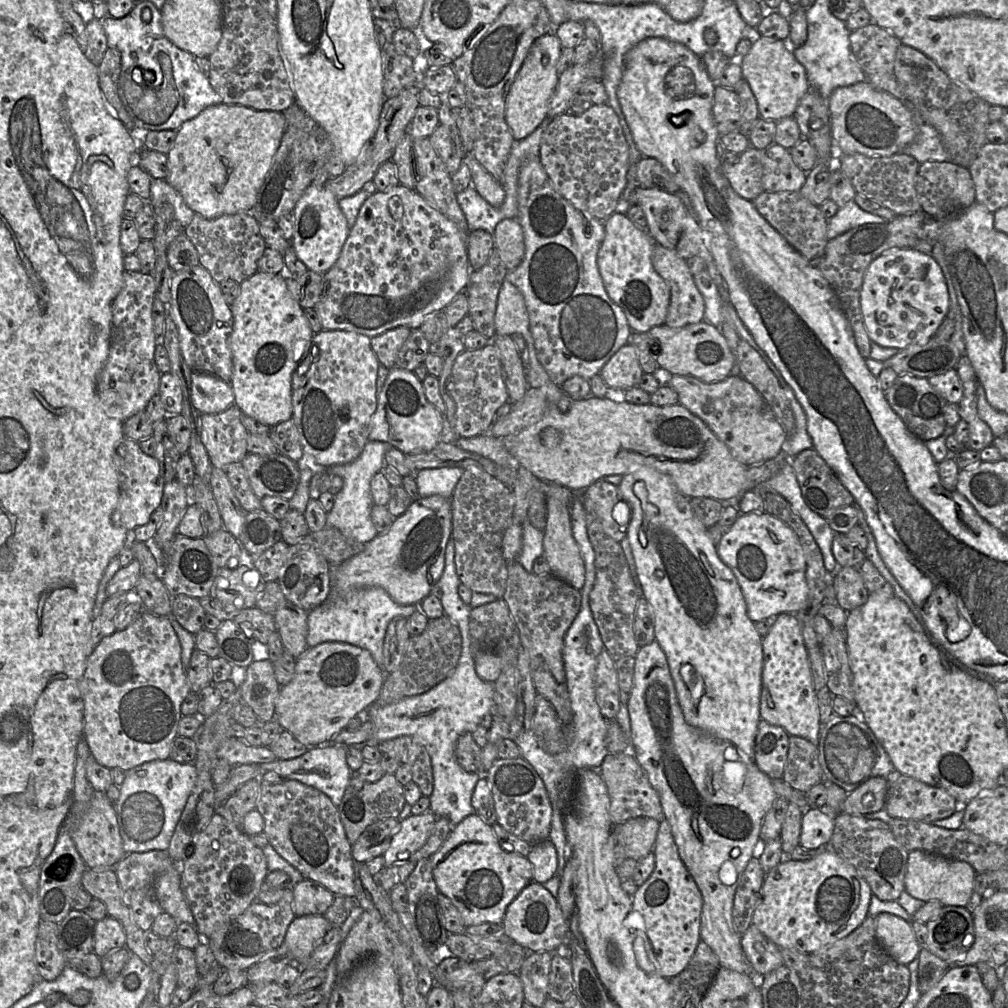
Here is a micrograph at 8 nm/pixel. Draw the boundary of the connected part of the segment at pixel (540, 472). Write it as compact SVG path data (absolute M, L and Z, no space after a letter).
M506 278L498 294L495 329L496 335L520 334L523 336L528 350L522 351L521 358L527 382L530 387L540 388L547 399L546 409L539 421L518 433L502 437L507 450L515 461L540 480L562 485L570 490L586 489L605 476L624 475L632 469L649 466L669 475L678 490L689 498L708 497L723 503L734 502L737 506L738 499L748 491L746 490L748 466L736 460L727 445L718 439L698 416L682 404L666 406L657 406L651 402L634 404L595 396L573 400L560 385L553 383L538 360L524 297L518 288Z

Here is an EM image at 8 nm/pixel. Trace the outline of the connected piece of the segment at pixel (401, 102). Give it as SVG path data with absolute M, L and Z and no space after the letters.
M419 86L403 89L397 96L386 99L382 105L377 130L365 150L361 150L356 161L347 166L344 172L336 177L327 178L324 187L332 192L339 200L354 195L360 191L367 182L371 182L377 169L394 154L399 141L408 134L408 128L419 106Z

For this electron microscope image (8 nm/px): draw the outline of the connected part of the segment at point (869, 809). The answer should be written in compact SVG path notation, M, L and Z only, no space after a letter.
M872 777L848 794L841 812L863 815L877 812L885 808L887 793L888 779Z

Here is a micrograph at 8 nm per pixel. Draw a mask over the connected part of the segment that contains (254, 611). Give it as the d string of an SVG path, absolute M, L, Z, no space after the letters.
M256 606L246 608L231 616L248 636L267 644L270 636L276 631L274 614L263 612Z

